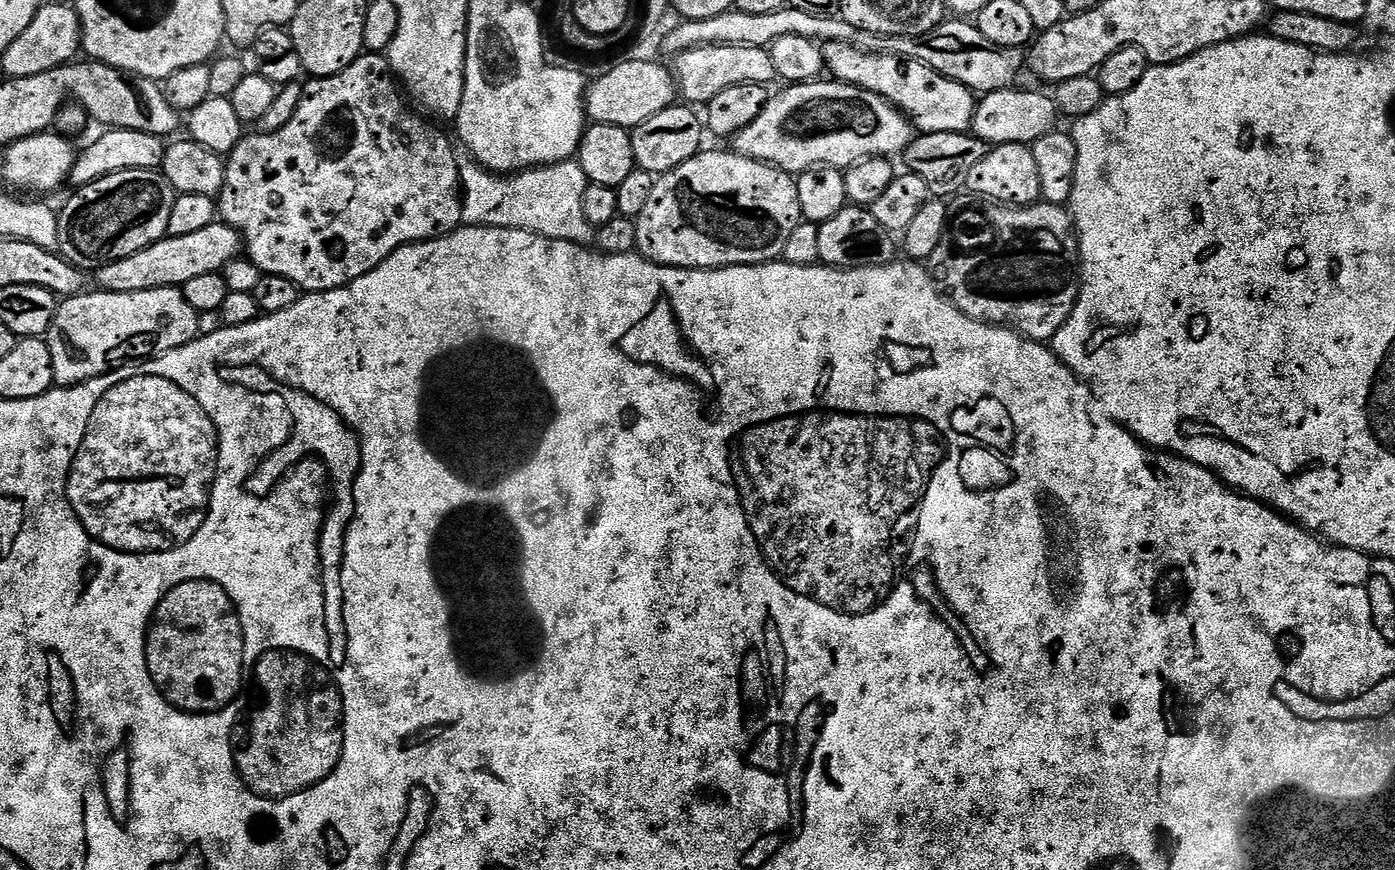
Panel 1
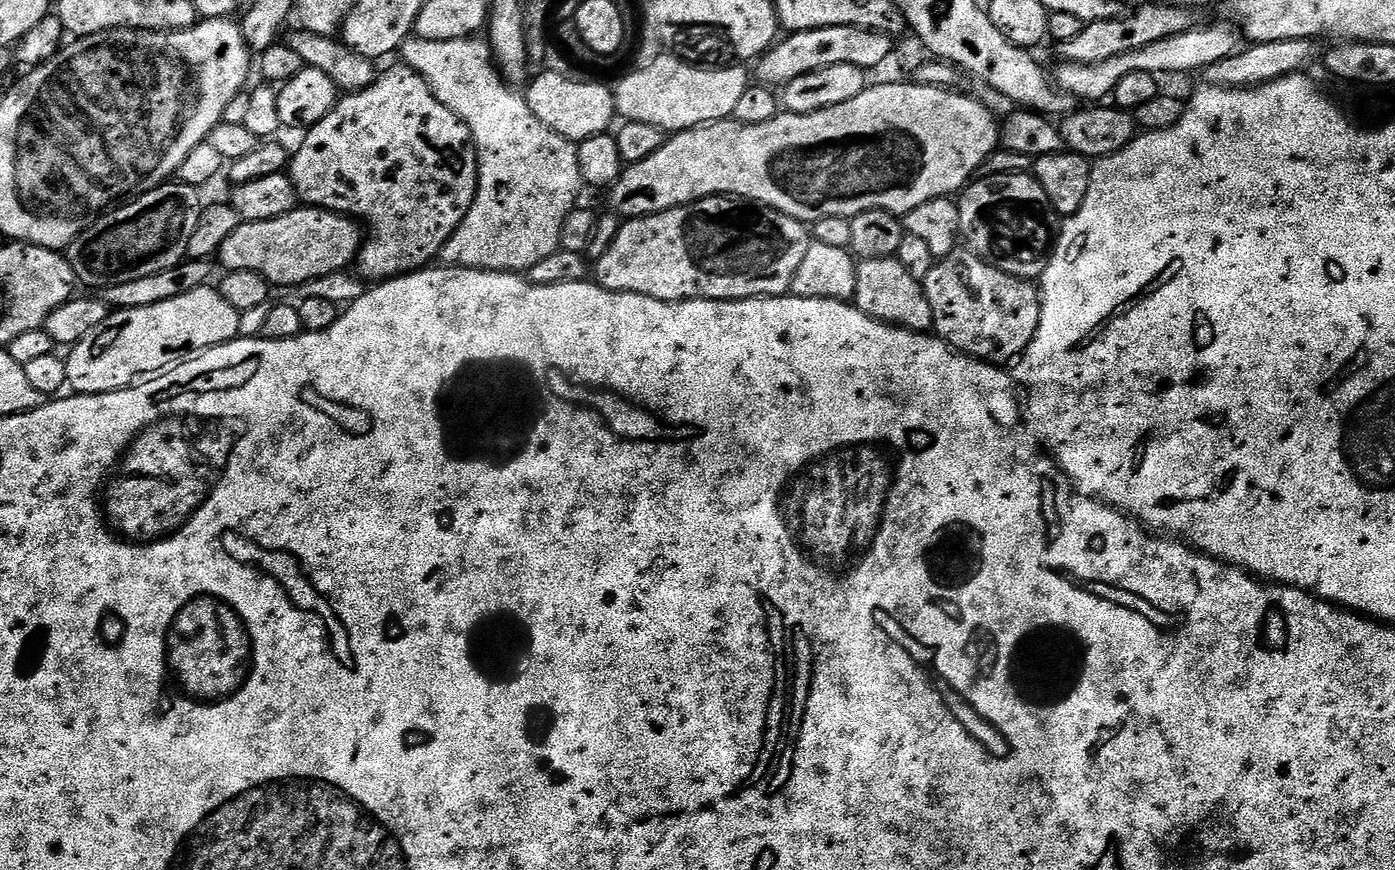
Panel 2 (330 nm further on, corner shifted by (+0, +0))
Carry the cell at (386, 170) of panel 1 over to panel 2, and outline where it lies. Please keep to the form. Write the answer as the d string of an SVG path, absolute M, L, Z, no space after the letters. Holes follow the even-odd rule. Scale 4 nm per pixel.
M407 66L399 67L388 68L385 72L383 69L377 75L375 82L366 90L341 95L330 114L322 122L318 122L303 133L304 141L301 142L300 149L297 152L293 151L290 156L290 175L297 197L305 205L323 208L325 212L335 212L359 222L366 229L367 239L368 236L372 239L369 244L367 241L363 245L358 256L358 265L360 264L358 276L365 282L395 280L398 276L407 276L409 272L418 272L421 268L429 267L439 257L440 251L458 230L458 226L462 226L476 197L476 187L480 184L480 167L476 161L476 147L466 122L459 120L453 112L446 110L446 106L442 106L442 102L438 102L438 98L434 98L430 86L415 70Z

